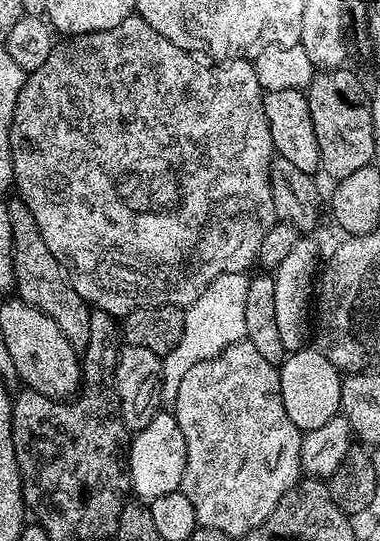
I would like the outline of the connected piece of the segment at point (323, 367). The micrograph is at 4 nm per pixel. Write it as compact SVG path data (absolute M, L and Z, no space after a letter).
M308 347L296 349L278 366L279 382L281 383L281 399L285 403L285 411L289 419L300 431L308 431L322 427L341 413L341 387L343 377L318 348Z

